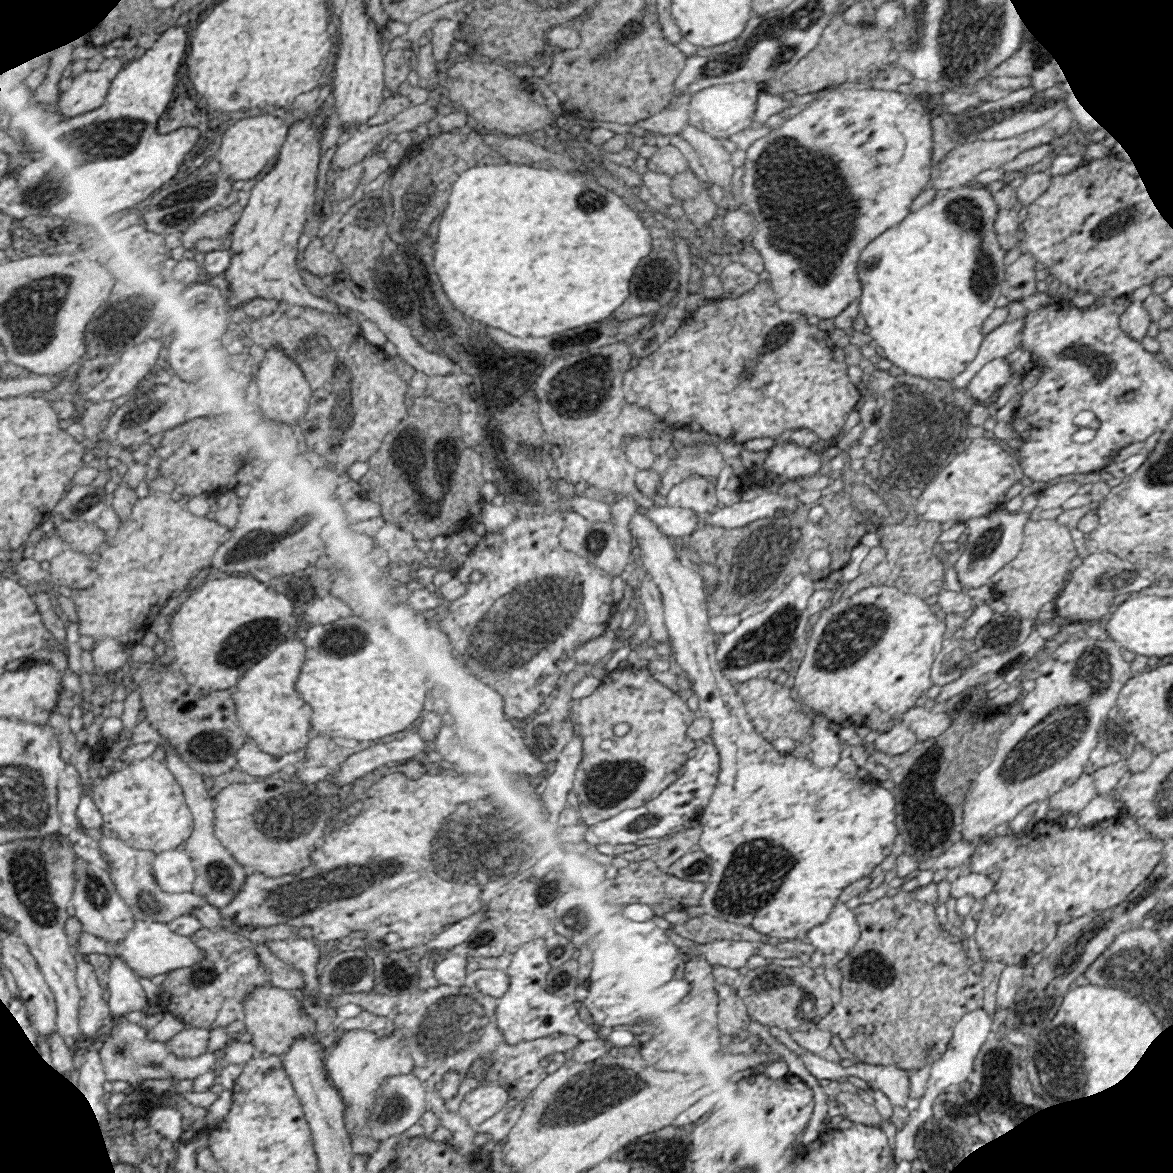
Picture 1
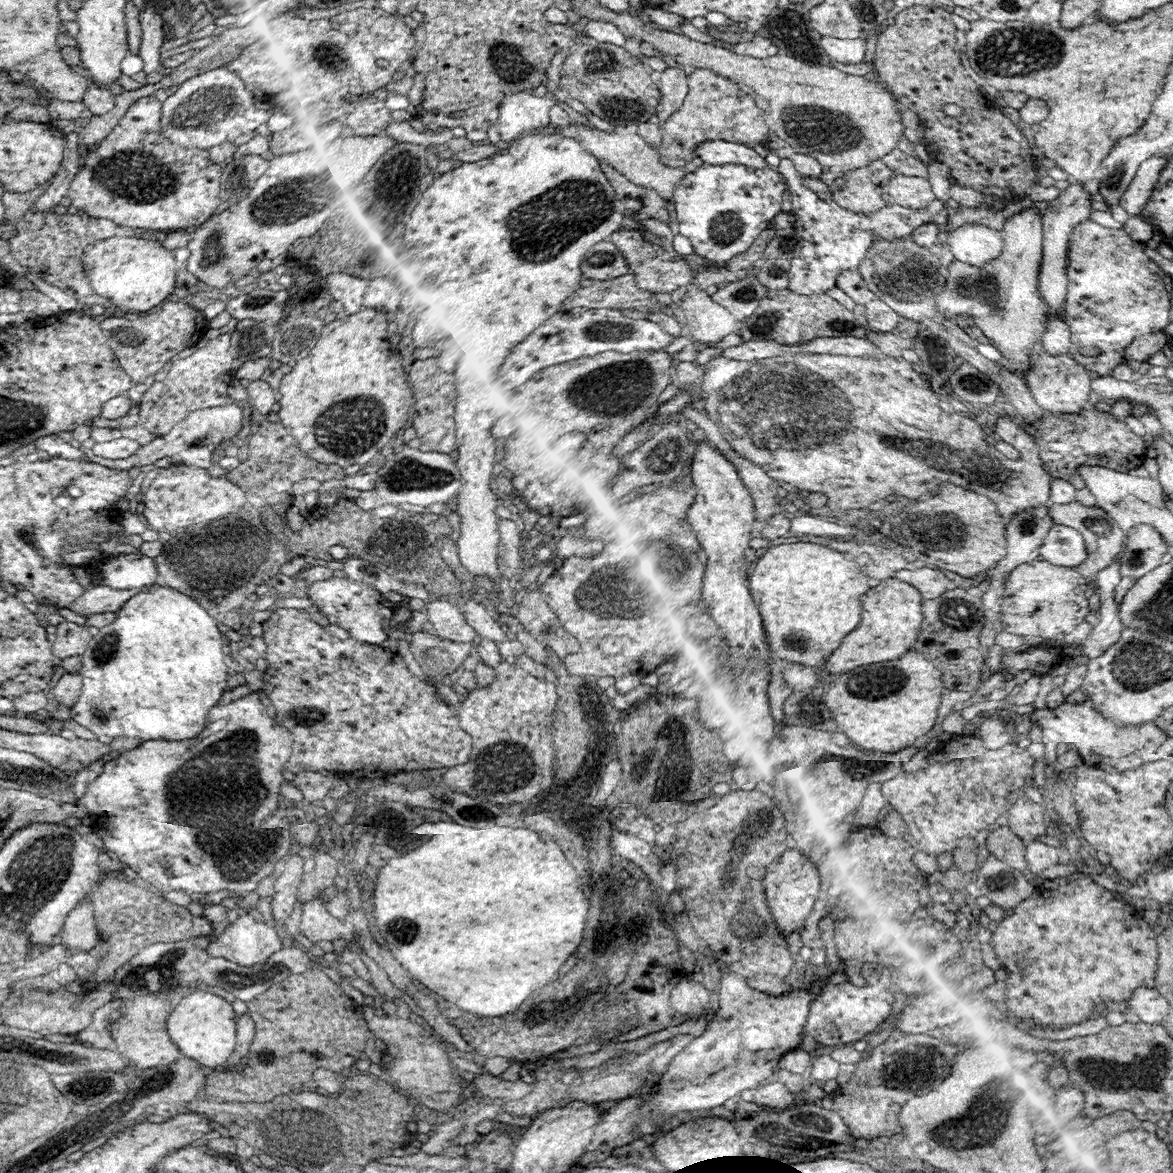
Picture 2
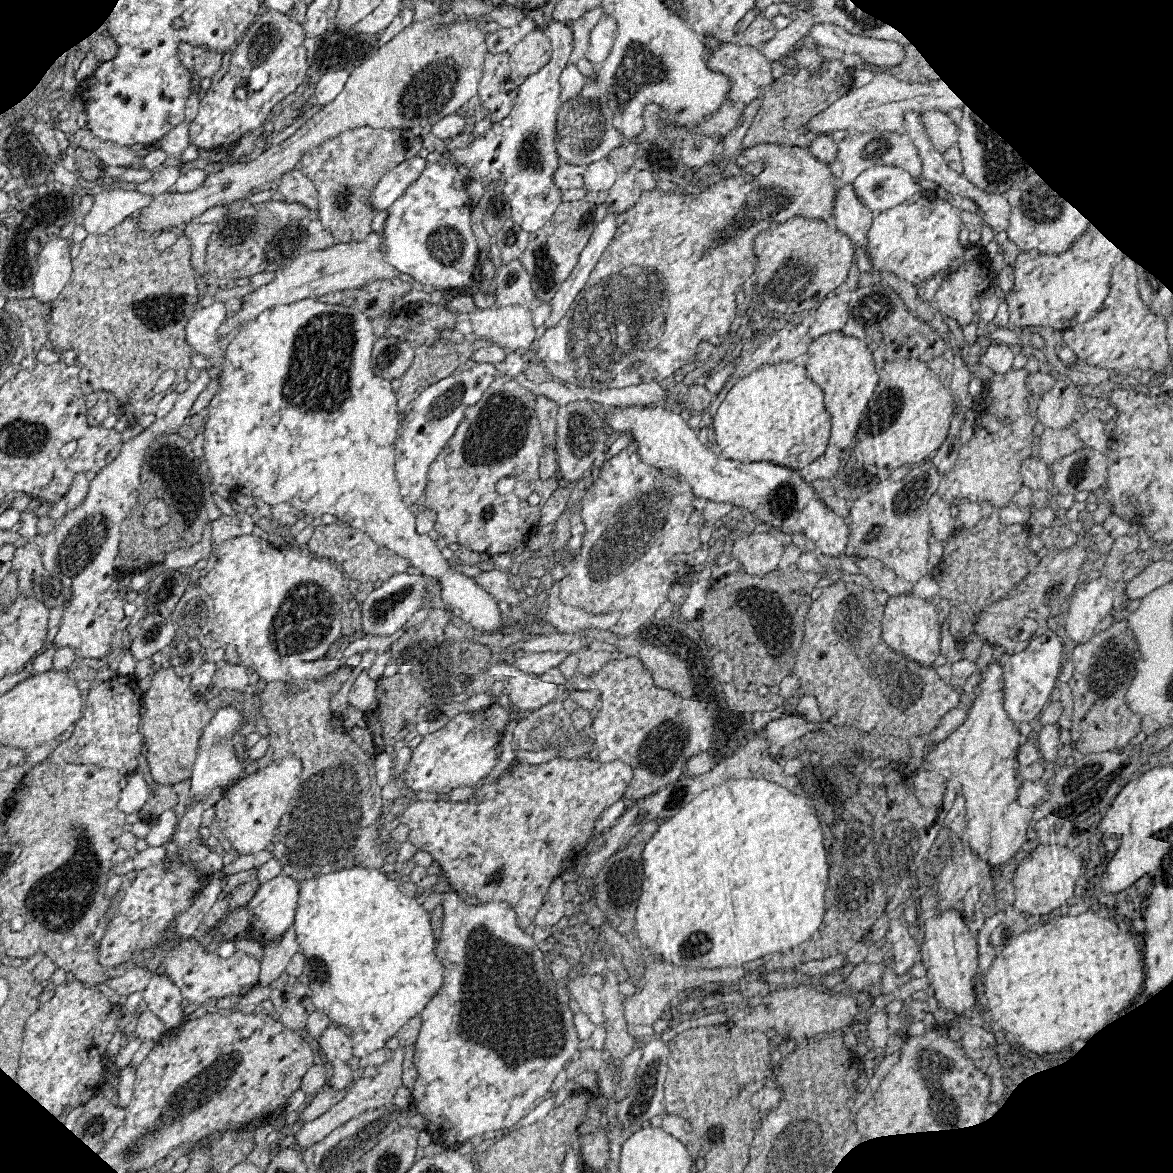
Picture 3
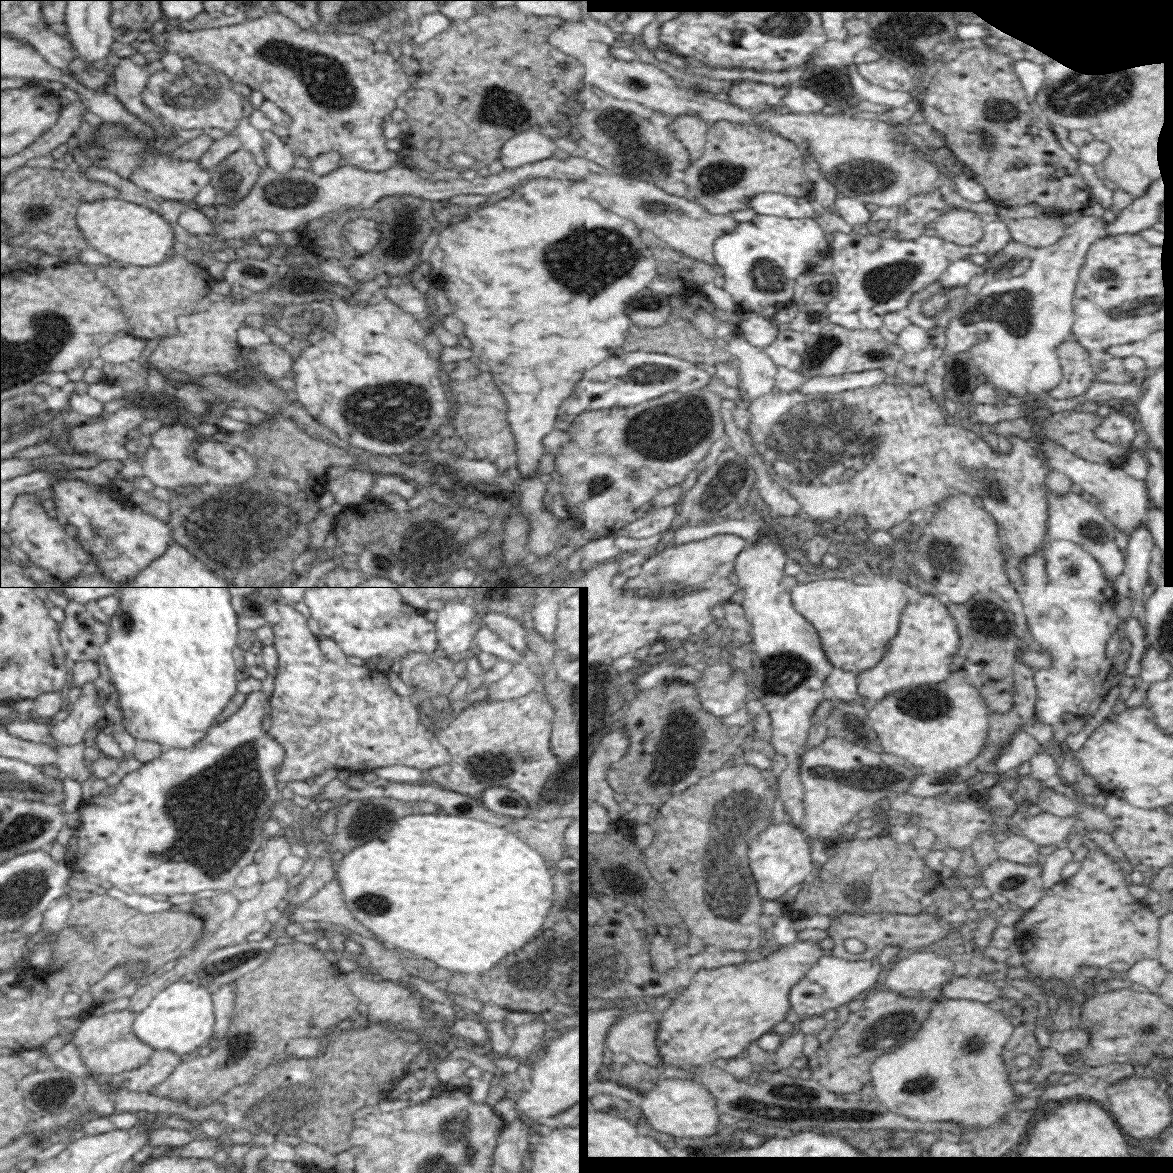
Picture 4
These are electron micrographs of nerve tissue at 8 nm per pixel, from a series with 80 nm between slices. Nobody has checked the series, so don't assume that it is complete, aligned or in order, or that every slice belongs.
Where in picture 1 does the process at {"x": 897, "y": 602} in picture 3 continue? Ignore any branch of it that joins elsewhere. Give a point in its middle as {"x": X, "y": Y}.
{"x": 284, "y": 392}

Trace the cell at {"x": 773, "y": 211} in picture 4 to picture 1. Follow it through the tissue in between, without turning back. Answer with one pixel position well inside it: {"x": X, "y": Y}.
{"x": 669, "y": 994}

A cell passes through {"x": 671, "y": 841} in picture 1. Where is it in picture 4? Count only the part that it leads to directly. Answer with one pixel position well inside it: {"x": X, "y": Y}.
{"x": 679, "y": 338}

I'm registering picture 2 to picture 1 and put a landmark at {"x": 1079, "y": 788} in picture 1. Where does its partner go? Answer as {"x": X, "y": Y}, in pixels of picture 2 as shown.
{"x": 287, "y": 144}

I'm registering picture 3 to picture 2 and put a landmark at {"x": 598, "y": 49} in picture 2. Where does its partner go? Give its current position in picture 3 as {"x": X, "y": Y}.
{"x": 220, "y": 231}

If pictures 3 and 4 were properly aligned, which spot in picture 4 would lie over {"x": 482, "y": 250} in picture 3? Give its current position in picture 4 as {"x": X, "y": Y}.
{"x": 786, "y": 303}

